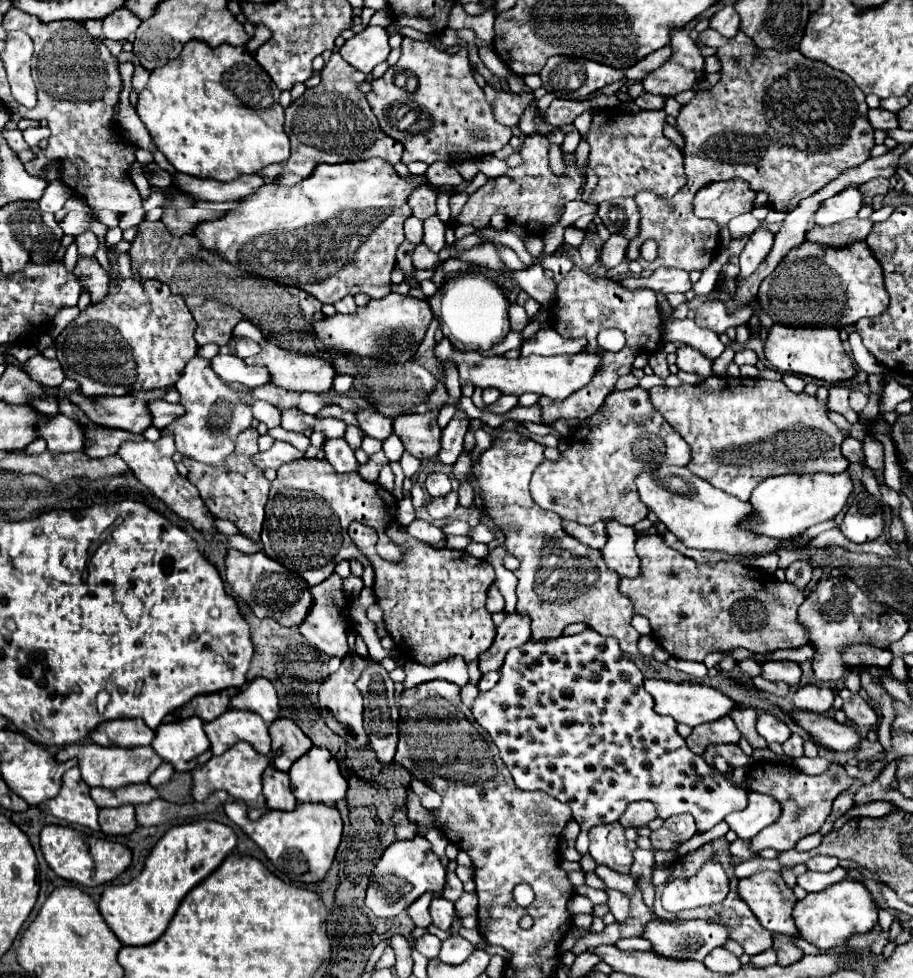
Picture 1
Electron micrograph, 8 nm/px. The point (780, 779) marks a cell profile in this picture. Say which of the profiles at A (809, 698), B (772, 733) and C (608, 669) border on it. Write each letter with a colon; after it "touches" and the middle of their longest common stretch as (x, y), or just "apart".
A: apart
B: apart
C: touches (735, 784)

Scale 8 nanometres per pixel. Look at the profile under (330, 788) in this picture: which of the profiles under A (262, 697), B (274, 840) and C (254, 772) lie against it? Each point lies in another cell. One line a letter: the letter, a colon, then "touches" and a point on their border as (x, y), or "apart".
A: apart
B: touches (317, 802)
C: apart

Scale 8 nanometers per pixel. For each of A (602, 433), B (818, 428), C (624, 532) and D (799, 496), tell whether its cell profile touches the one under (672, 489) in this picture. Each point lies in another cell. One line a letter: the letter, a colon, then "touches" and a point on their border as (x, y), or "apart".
A: touches (650, 470)
B: touches (715, 485)
C: apart
D: touches (760, 534)

